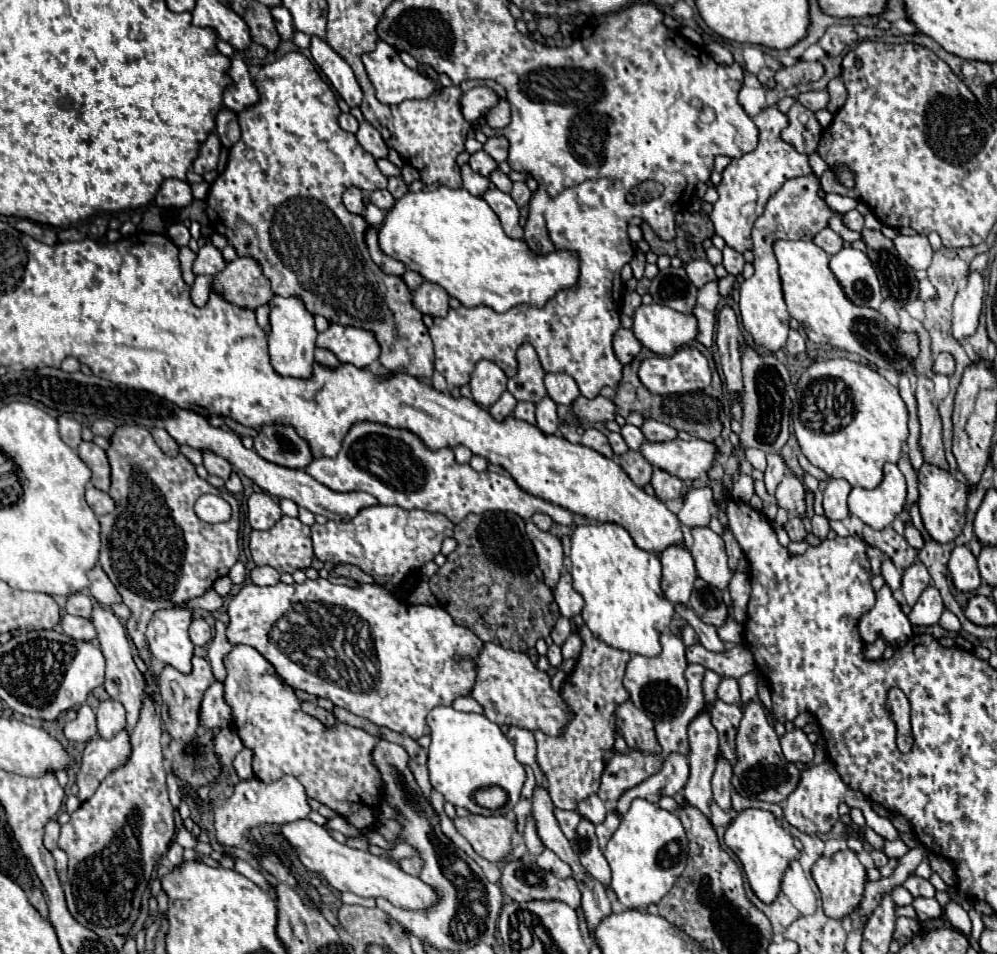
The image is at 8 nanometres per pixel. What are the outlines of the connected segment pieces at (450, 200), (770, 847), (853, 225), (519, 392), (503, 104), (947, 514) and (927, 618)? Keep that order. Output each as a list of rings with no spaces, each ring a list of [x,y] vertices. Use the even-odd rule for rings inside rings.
[[[439,187],[433,191],[407,193],[395,201],[393,211],[387,213],[383,229],[379,231],[381,249],[403,261],[409,269],[421,273],[427,281],[433,281],[447,289],[447,293],[459,299],[465,307],[487,305],[497,313],[503,313],[515,305],[529,305],[541,309],[559,291],[575,289],[579,281],[579,255],[569,249],[555,249],[551,253],[535,253],[525,239],[507,237],[499,217],[491,211],[483,197],[471,195],[467,189]]]
[[[743,809],[737,813],[737,817],[731,819],[727,831],[725,831],[725,845],[739,857],[743,871],[749,879],[751,889],[763,903],[773,903],[779,885],[781,885],[781,873],[787,869],[787,865],[799,857],[799,851],[793,843],[793,837],[777,823],[775,815],[771,811],[763,809]]]
[[[853,209],[843,215],[843,223],[853,231],[861,231],[863,229],[863,215],[857,209]]]
[[[525,343],[517,351],[517,361],[519,361],[519,373],[509,379],[507,391],[515,395],[517,401],[531,401],[537,403],[547,391],[543,385],[543,369],[539,367],[539,359],[535,355],[535,349]]]
[[[499,98],[499,101],[487,115],[487,125],[491,127],[505,127],[511,121],[511,113],[509,113],[509,102],[507,99]]]
[[[923,463],[923,467],[919,469],[919,511],[921,511],[921,519],[925,529],[929,531],[929,535],[939,541],[939,543],[949,543],[953,541],[963,525],[965,525],[965,505],[967,505],[967,485],[957,481],[949,471],[931,465],[931,463]]]
[[[929,585],[919,601],[913,605],[911,613],[909,613],[909,621],[913,627],[919,627],[919,625],[935,625],[939,621],[943,613],[943,601],[941,601],[941,595],[937,591],[935,585]]]

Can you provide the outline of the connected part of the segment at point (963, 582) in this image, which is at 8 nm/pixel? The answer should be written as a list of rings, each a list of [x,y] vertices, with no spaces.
[[[957,545],[949,559],[949,573],[959,591],[975,591],[981,585],[977,557],[967,545]]]

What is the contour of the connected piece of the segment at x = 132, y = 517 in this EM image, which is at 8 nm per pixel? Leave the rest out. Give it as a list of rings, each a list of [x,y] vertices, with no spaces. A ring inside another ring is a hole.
[[[121,425],[121,427],[117,427],[115,433],[113,433],[113,437],[111,437],[111,447],[107,449],[107,457],[109,457],[109,465],[111,465],[111,489],[109,489],[109,495],[113,497],[113,501],[115,501],[117,507],[115,507],[113,513],[99,517],[99,523],[101,523],[101,555],[99,555],[99,567],[101,567],[101,569],[107,573],[107,577],[115,583],[117,591],[119,591],[121,597],[123,597],[123,603],[131,609],[131,617],[129,617],[129,621],[127,621],[127,633],[129,633],[133,645],[137,647],[137,653],[149,663],[149,655],[151,655],[151,653],[147,651],[145,629],[147,629],[147,623],[149,623],[151,615],[153,615],[157,609],[173,607],[173,605],[185,603],[185,601],[189,601],[189,599],[201,597],[209,587],[213,587],[213,583],[215,583],[219,577],[225,577],[225,575],[229,573],[229,569],[239,561],[239,503],[235,501],[235,497],[233,497],[227,489],[223,489],[223,487],[221,487],[221,489],[215,489],[215,487],[211,487],[205,479],[201,479],[201,477],[195,473],[195,465],[193,465],[183,453],[177,453],[175,457],[163,453],[163,451],[157,447],[157,443],[153,441],[151,433],[149,433],[145,427],[139,427],[139,425]],[[203,493],[215,493],[215,495],[223,497],[223,499],[231,505],[231,509],[233,509],[231,519],[225,521],[225,523],[213,523],[213,525],[201,521],[201,519],[195,515],[193,505],[195,505],[195,501],[197,501]]]

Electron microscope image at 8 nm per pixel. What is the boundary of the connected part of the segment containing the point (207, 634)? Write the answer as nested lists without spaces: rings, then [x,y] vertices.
[[[193,619],[191,627],[189,627],[189,637],[191,637],[193,645],[205,647],[213,639],[213,633],[211,633],[211,627],[203,619]]]

